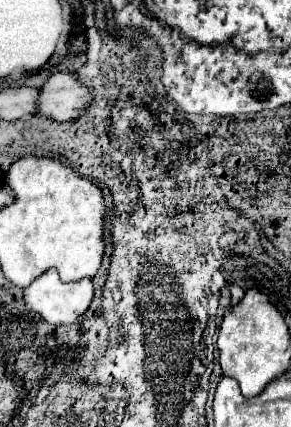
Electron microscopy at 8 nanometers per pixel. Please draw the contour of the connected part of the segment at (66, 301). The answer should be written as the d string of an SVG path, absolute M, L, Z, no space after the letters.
M56 270L44 272L28 288L24 288L24 302L30 310L38 312L50 324L78 324L78 318L88 310L94 298L94 284L90 278L76 282L62 282Z

